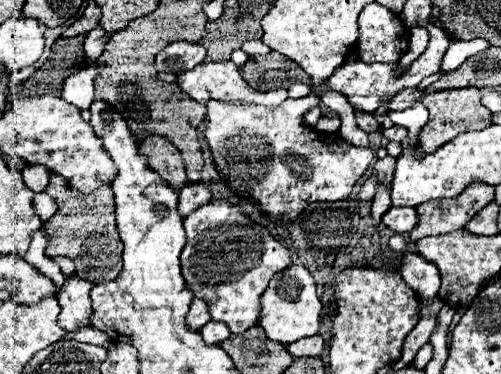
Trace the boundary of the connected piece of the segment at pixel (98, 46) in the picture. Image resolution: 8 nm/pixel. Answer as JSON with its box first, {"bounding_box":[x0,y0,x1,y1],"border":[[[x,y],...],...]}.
{"bounding_box":[85,36,109,62],"border":[[[105,36],[105,38],[101,38],[101,40],[93,40],[93,42],[87,40],[87,42],[85,42],[85,54],[87,54],[87,60],[89,60],[89,62],[95,62],[95,60],[101,56],[107,40],[109,40],[109,38]]]}

